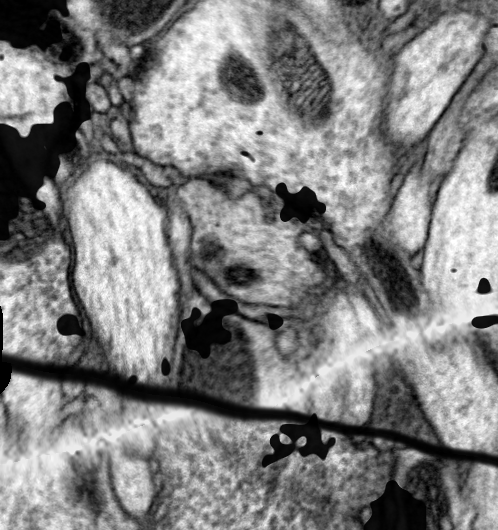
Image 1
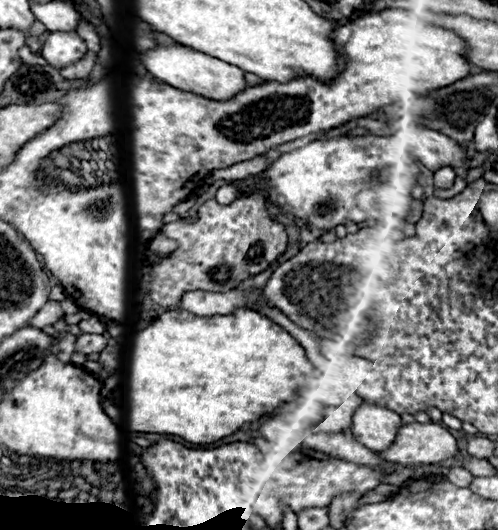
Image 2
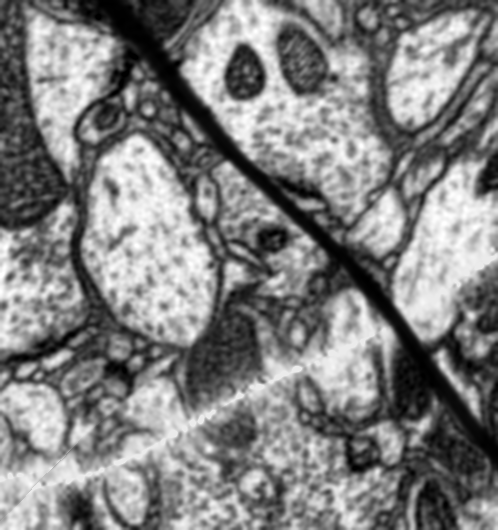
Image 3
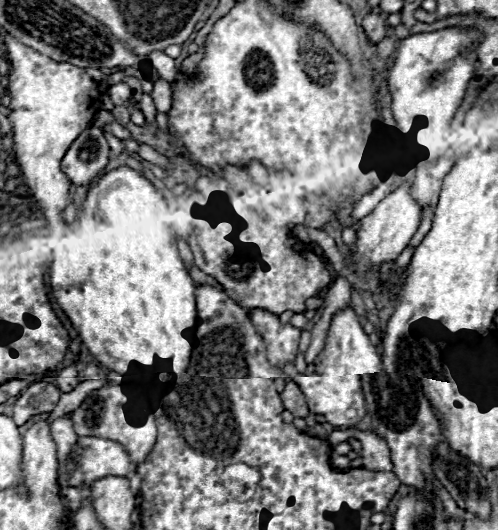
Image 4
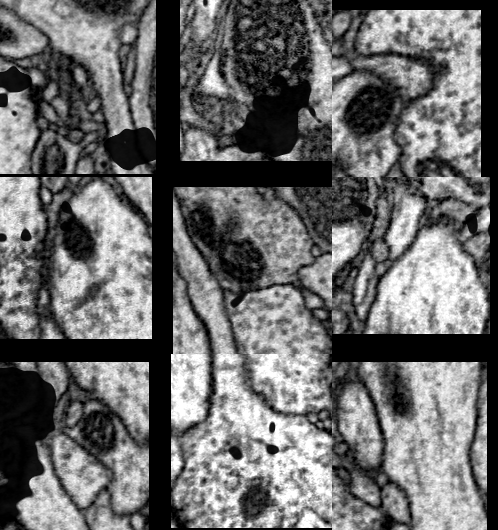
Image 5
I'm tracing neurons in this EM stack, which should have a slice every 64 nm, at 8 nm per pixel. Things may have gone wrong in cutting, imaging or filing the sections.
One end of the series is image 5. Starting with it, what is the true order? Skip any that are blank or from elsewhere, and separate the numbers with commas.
5, 4, 3, 1, 2

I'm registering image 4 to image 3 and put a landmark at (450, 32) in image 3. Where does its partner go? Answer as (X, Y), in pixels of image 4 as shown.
(453, 40)

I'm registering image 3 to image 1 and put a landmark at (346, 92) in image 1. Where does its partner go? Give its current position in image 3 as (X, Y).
(341, 70)

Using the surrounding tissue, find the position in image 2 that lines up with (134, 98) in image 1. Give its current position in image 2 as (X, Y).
(104, 310)

